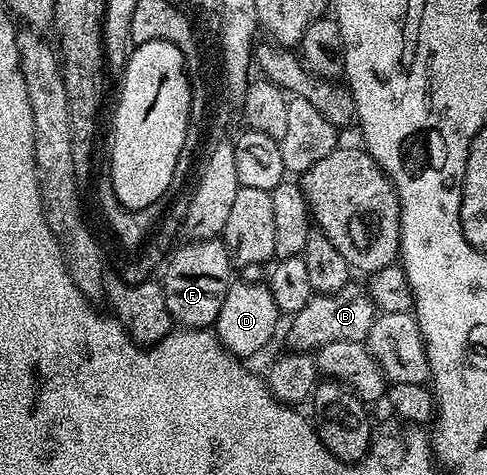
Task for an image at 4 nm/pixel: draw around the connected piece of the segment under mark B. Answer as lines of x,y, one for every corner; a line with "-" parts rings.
357,281
350,283
343,289
328,293
314,293
292,316
293,328
289,331
290,348
293,351
306,353
316,352
318,347
331,345
333,341
355,341
356,343
368,340
369,330
375,318
375,304
368,290
361,287

